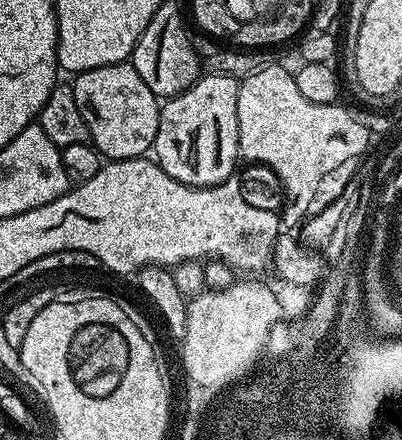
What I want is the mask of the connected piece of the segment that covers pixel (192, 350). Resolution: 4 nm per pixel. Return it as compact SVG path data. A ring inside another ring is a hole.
M237 280L235 285L225 289L209 289L191 298L187 302L186 327L182 334L184 340L184 373L187 378L194 378L204 385L228 385L232 387L232 377L240 377L248 369L256 353L260 352L264 338L272 336L272 328L282 320L280 301L268 285L260 281Z

